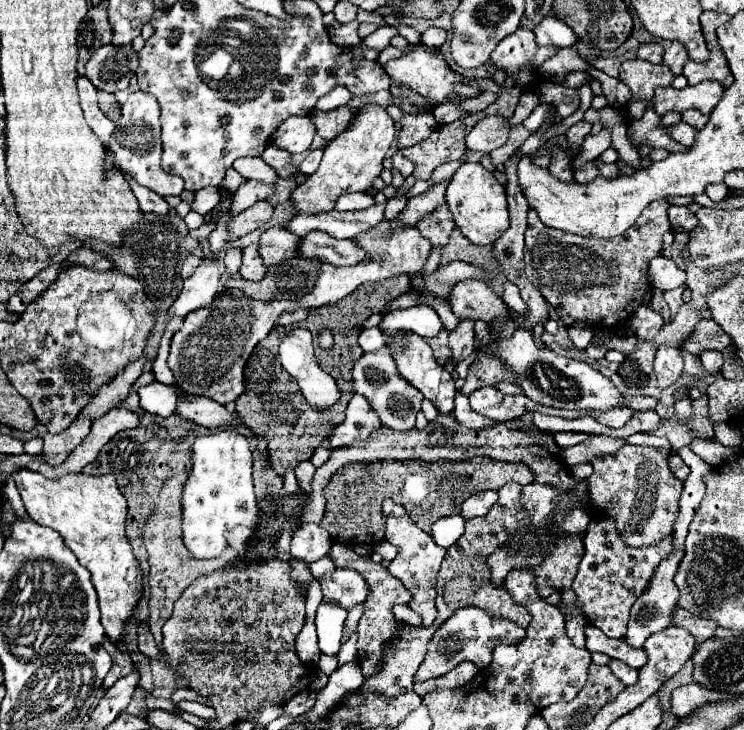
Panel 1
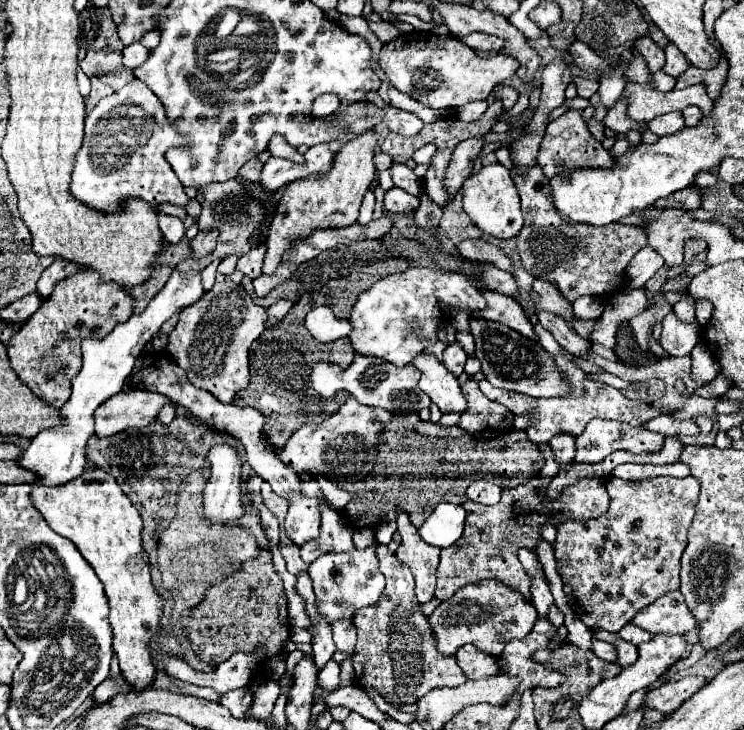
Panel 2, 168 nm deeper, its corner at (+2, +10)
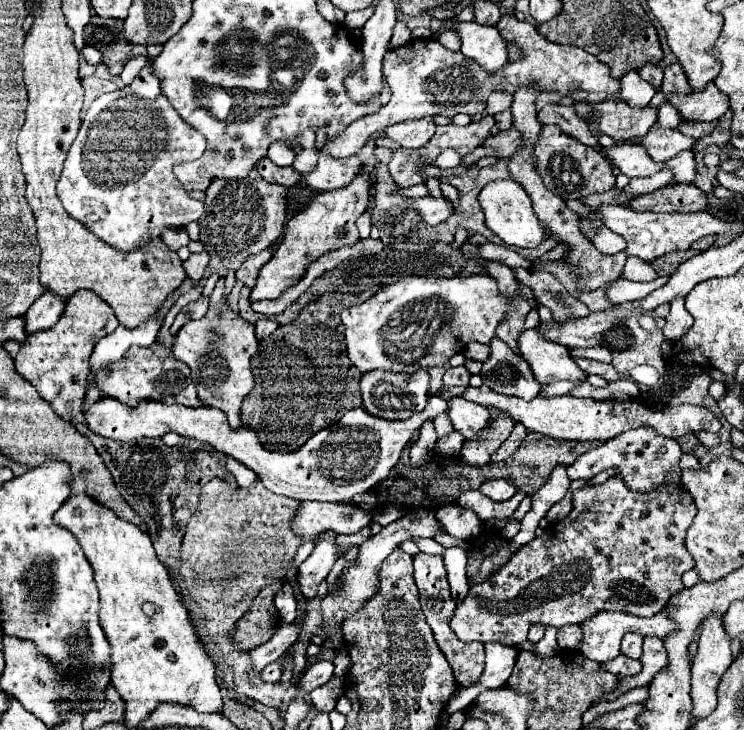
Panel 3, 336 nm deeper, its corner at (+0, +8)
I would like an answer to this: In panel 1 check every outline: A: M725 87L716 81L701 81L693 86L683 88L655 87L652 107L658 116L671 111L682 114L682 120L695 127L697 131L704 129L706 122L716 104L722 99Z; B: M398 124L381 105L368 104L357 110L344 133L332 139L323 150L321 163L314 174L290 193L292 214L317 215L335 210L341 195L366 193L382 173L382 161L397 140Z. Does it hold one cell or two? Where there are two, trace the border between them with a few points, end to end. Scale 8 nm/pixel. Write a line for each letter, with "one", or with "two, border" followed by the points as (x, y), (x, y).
A: two, border (682, 114), (688, 108), (693, 108), (708, 116)
B: one

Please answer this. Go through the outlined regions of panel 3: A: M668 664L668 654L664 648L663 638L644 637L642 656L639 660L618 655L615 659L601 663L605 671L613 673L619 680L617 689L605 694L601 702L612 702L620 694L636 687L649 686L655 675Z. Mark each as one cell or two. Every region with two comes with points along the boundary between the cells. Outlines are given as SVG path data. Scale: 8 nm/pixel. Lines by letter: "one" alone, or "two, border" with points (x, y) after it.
A: two, border (639, 659), (642, 666), (641, 671), (619, 680)

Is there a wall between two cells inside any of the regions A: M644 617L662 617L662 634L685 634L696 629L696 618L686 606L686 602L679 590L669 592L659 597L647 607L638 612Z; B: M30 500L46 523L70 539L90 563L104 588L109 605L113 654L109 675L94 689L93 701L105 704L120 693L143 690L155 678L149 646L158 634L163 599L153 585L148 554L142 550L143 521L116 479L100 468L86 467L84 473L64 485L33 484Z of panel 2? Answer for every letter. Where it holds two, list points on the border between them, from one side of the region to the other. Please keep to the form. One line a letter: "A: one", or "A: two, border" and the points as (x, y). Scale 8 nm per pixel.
A: one
B: two, border (115, 653), (122, 676), (134, 688)

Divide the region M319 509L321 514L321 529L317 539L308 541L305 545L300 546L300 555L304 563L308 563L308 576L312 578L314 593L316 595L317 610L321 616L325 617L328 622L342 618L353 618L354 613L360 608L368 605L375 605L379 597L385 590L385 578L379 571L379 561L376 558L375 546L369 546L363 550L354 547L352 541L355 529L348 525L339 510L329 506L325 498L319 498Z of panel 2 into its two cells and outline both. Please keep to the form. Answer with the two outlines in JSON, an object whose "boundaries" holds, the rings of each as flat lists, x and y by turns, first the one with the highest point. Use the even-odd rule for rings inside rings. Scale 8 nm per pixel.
{"boundaries":[[[319,498,319,509,321,529,318,538,300,546,302,561,308,564,324,553,345,552,355,548,352,541,355,529,341,518,340,511,329,506,325,498]],[[375,546,363,550,353,548,345,552,329,552,309,563,308,576,312,578,317,610,328,622,353,618,360,608,375,605,385,590,385,578,379,571]]]}

